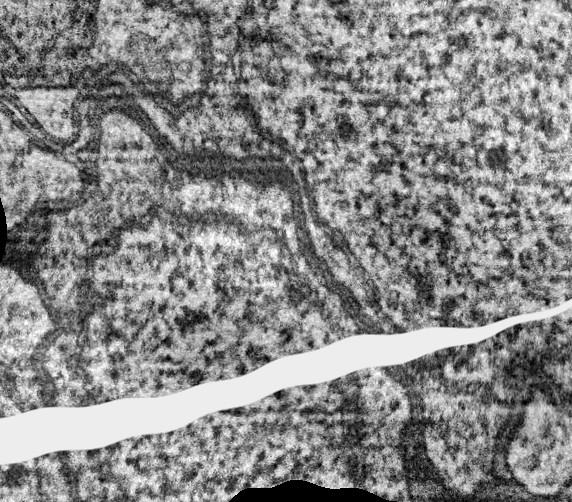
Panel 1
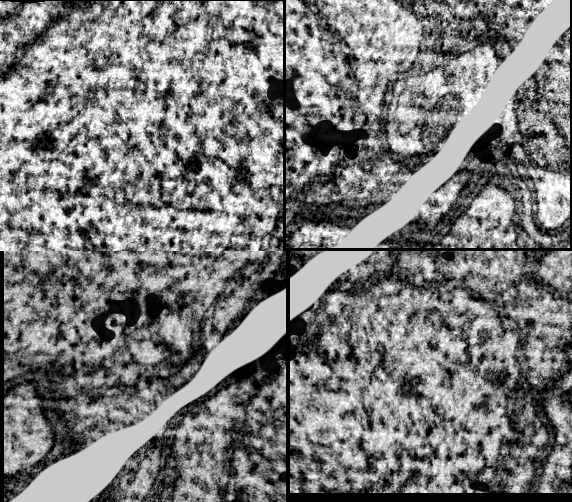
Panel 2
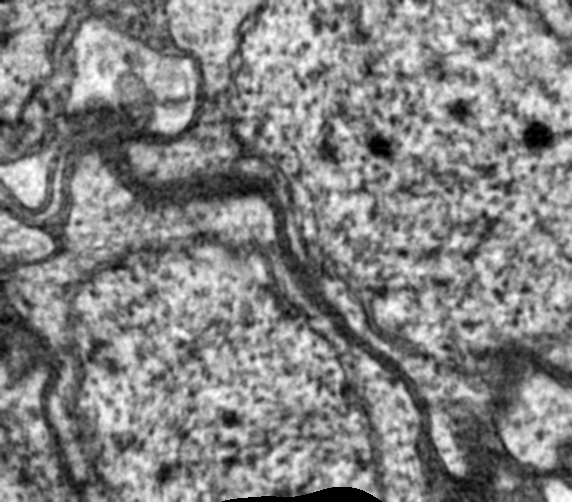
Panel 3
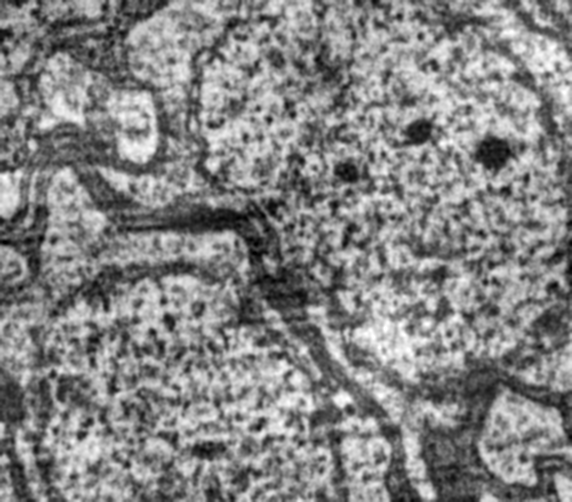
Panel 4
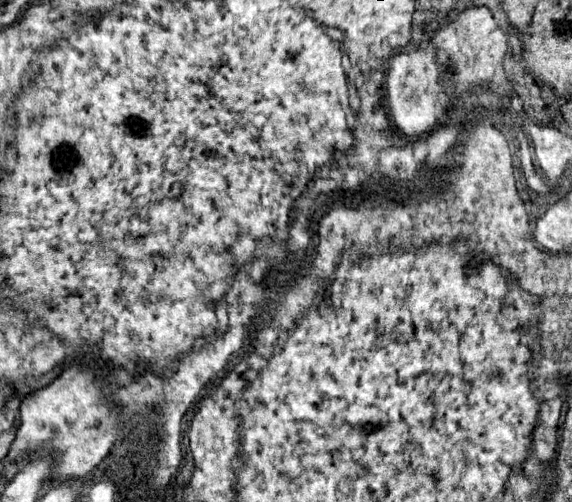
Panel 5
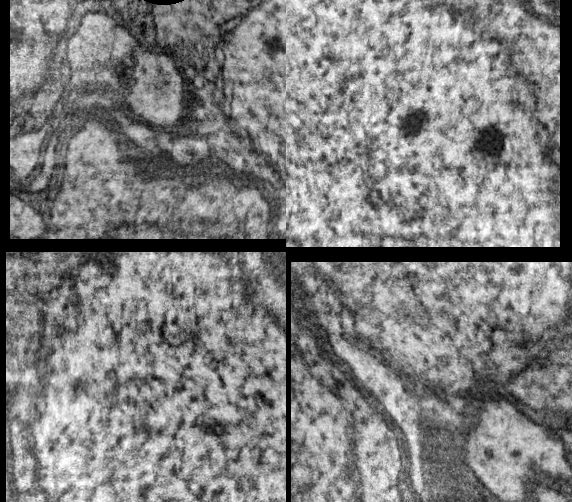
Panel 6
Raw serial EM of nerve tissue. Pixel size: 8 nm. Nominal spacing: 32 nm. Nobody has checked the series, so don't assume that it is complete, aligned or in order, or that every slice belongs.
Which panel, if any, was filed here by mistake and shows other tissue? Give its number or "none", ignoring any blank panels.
none

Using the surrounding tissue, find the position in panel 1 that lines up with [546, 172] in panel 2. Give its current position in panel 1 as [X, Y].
[60, 88]

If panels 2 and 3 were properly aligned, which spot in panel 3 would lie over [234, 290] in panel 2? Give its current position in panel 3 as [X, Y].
[329, 277]

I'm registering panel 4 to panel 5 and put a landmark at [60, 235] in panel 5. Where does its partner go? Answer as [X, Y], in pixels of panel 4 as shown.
[500, 234]

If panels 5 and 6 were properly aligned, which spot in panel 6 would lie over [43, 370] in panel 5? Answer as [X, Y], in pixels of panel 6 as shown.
[535, 408]

